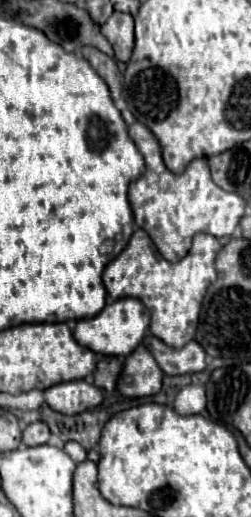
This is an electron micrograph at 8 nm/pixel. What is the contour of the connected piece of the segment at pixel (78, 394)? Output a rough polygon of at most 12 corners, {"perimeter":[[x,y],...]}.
{"perimeter":[[64,381],[44,391],[46,403],[78,415],[102,403],[102,389]]}

